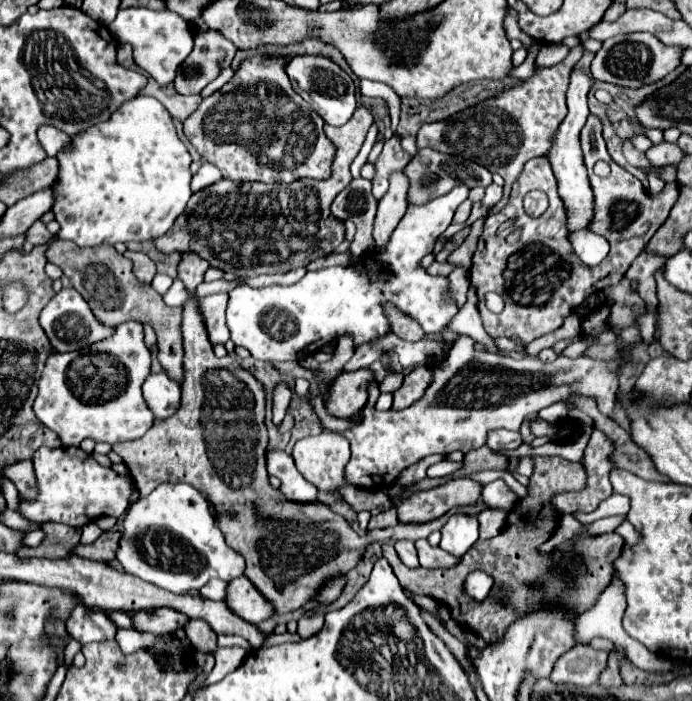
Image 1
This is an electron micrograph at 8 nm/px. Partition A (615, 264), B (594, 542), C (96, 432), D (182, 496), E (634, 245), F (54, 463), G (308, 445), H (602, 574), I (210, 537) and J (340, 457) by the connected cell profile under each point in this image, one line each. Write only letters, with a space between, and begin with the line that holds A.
A E
B H
C
D I
F
G J

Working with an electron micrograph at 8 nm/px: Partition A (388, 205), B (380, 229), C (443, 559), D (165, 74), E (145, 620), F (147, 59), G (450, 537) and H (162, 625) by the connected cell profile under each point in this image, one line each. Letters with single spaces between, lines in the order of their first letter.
A B
C
D F
E H
G

